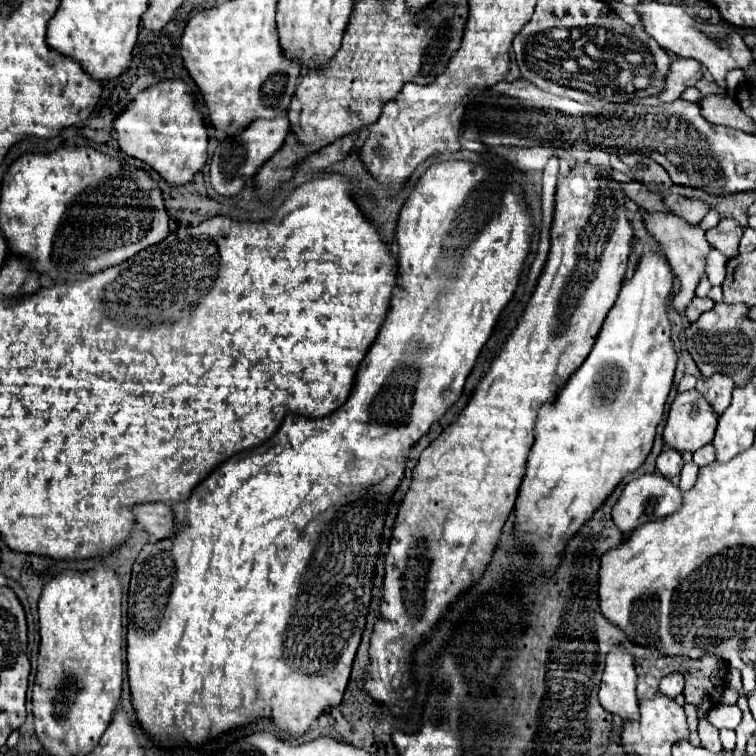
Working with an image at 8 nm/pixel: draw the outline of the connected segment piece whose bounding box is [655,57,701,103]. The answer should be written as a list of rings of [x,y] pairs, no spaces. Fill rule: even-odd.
[[[675,59],[669,67],[665,85],[661,89],[661,93],[657,93],[655,97],[661,99],[663,103],[671,103],[675,99],[681,97],[681,93],[687,87],[693,87],[697,81],[701,79],[701,63],[693,61],[693,59]]]

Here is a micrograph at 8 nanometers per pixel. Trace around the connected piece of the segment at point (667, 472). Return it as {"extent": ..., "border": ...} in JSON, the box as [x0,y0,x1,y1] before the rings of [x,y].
{"extent":[657,447,683,479],"border":[[[665,447],[663,453],[657,457],[657,471],[667,479],[675,479],[675,477],[679,477],[681,469],[683,469],[681,453]]]}

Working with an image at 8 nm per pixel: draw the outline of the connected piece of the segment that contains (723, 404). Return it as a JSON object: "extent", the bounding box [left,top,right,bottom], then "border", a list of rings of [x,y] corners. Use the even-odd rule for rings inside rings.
{"extent":[697,375,733,415],"border":[[[713,375],[709,379],[701,377],[697,381],[697,391],[709,401],[713,411],[721,415],[729,403],[731,403],[731,391],[733,391],[733,381],[723,375]]]}

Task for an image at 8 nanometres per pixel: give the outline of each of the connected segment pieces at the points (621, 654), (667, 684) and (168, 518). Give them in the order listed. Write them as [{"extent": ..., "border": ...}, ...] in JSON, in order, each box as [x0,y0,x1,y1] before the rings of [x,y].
[{"extent":[599,647,639,721],"border":[[[613,647],[607,657],[599,687],[599,703],[611,715],[621,717],[623,721],[639,719],[639,699],[635,695],[637,675],[633,657],[625,653],[623,647]]]},{"extent":[659,673,683,699],"border":[[[677,673],[667,675],[667,677],[661,679],[661,683],[659,683],[659,693],[665,695],[665,697],[669,697],[669,699],[675,699],[681,691],[683,691],[683,679],[681,679]]]},{"extent":[135,503,175,541],"border":[[[143,503],[135,507],[137,525],[141,525],[153,541],[161,541],[173,535],[175,531],[175,513],[167,503]]]}]

